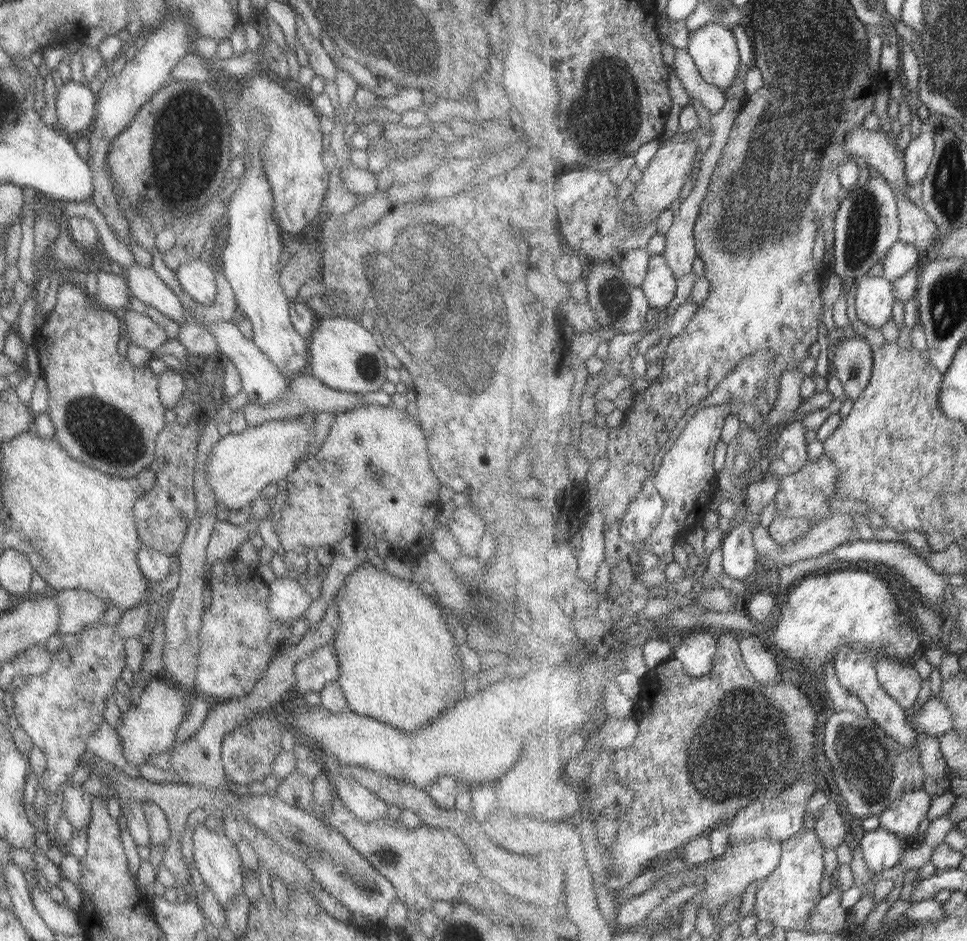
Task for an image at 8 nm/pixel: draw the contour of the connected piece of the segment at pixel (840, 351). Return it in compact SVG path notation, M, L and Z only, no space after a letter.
M843 338L832 348L829 368L842 384L846 398L857 401L869 386L874 370L871 344L863 338Z

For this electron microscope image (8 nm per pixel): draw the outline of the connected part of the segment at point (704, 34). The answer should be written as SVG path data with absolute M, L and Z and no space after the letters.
M711 23L693 31L686 53L695 59L709 84L723 91L735 82L741 58L737 40L725 25Z

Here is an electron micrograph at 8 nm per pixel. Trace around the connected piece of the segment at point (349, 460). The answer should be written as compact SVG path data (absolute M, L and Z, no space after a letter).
M369 404L335 413L329 432L315 455L303 460L291 475L287 475L286 501L274 528L285 555L293 553L301 556L305 550L317 549L318 546L333 548L340 538L349 535L359 541L363 532L391 544L390 555L404 563L411 558L408 546L421 544L422 541L429 546L433 529L438 527L437 493L440 486L429 470L426 441L416 419L395 407Z

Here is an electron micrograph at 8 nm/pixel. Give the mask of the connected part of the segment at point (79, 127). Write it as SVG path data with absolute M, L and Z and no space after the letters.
M69 80L56 89L55 129L68 138L86 135L94 120L94 94L89 86Z

